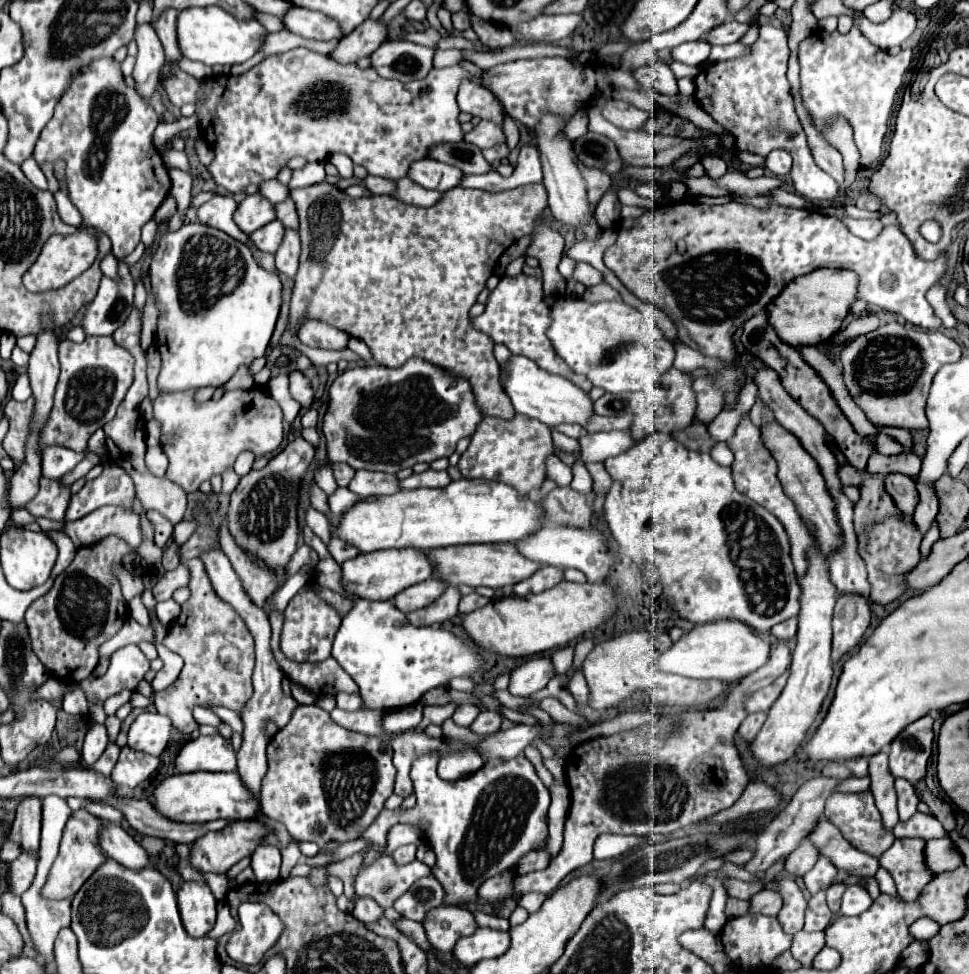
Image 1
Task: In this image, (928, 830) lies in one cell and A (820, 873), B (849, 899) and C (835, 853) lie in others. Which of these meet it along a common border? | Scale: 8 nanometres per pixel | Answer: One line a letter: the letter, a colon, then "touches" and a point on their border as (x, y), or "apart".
A: apart
B: apart
C: apart

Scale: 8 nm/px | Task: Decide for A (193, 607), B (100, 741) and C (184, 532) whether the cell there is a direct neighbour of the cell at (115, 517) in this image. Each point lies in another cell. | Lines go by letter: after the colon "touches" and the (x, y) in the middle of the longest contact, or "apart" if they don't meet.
A: apart
B: apart
C: apart

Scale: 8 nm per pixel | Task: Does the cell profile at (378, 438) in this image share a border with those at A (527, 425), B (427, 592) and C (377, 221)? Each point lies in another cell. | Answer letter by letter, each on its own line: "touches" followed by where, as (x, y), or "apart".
A: touches (471, 436)
B: apart
C: touches (442, 368)

